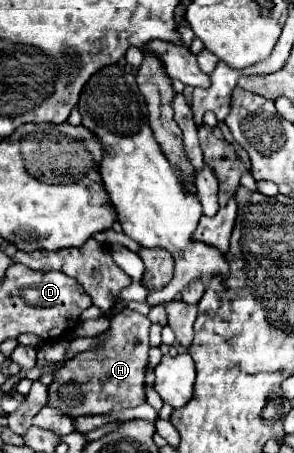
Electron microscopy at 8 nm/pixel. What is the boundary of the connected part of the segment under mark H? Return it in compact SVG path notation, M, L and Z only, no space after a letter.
M123 309L111 319L109 337L97 345L95 349L79 353L75 359L71 359L63 369L55 373L55 381L49 387L49 405L65 411L71 415L71 419L77 419L79 415L99 415L99 413L111 413L121 411L129 407L137 407L145 403L145 371L147 371L147 351L149 351L149 327L151 321L135 313L131 309Z

